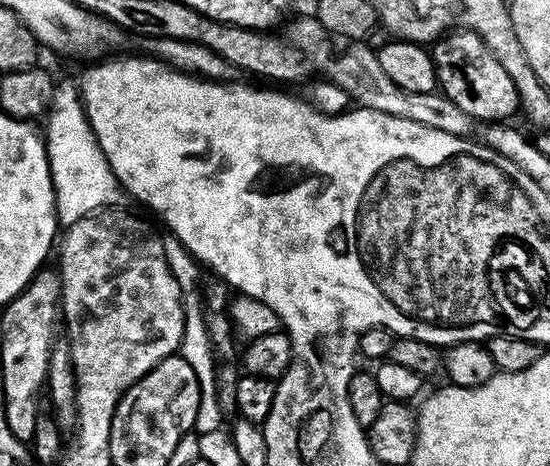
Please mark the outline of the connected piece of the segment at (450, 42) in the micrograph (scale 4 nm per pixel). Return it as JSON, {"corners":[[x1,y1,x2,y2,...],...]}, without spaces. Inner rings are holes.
{"corners":[[454,29,432,44,431,54,440,90,474,120,505,121,508,115,518,114,519,100,515,81,507,77,507,69,499,65,483,37,473,31]]}

